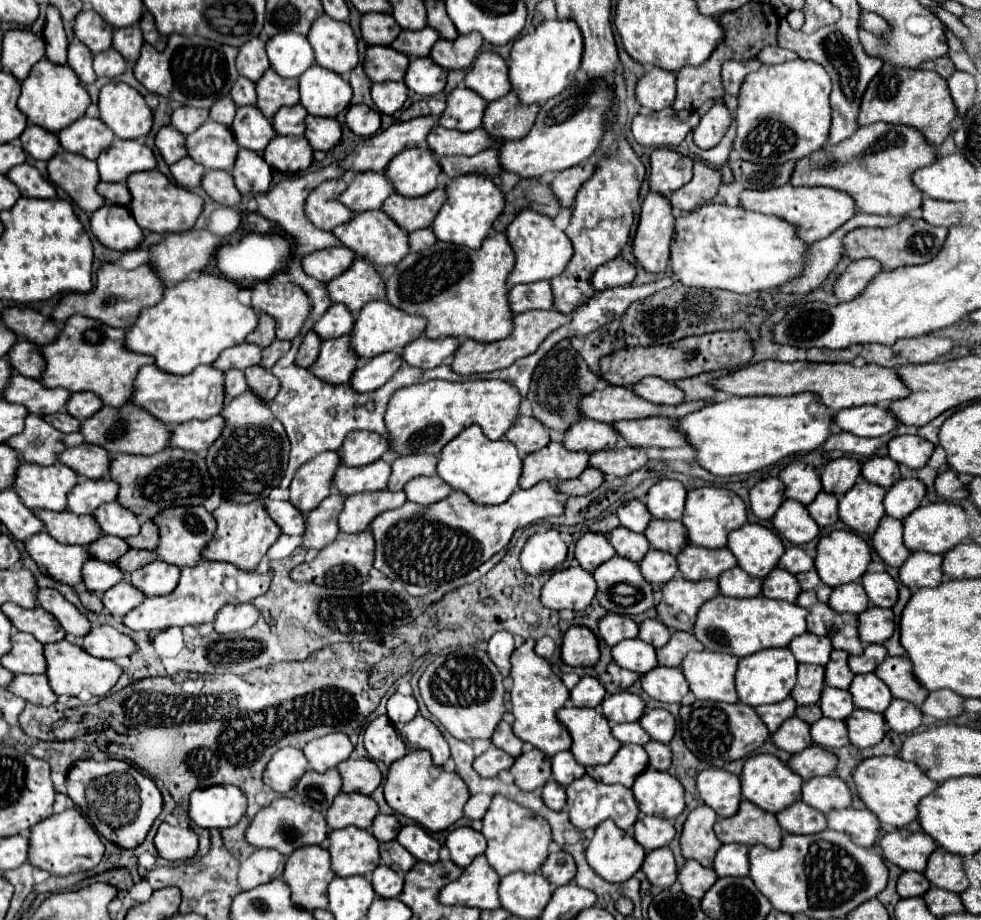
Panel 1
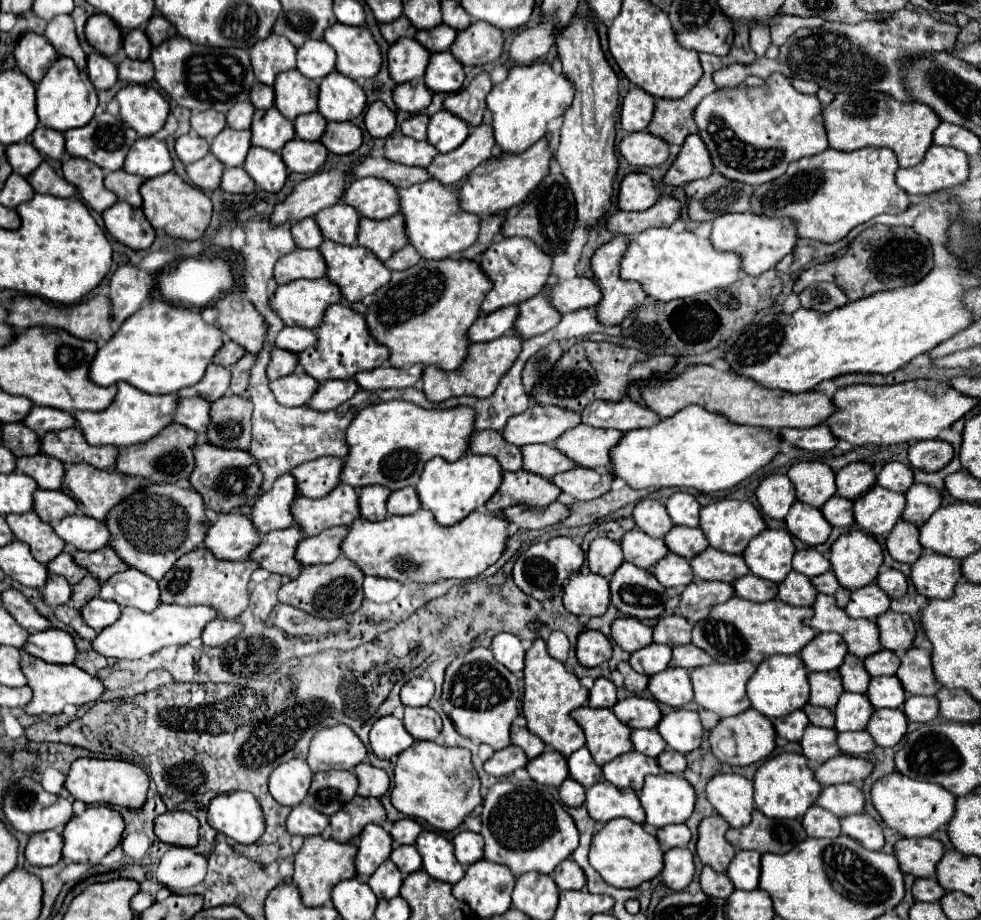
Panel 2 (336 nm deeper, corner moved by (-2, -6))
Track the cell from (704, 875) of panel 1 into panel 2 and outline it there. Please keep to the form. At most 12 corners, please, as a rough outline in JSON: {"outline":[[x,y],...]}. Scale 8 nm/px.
{"outline":[[701,870],[701,890],[713,898],[727,898],[735,890],[727,874]]}

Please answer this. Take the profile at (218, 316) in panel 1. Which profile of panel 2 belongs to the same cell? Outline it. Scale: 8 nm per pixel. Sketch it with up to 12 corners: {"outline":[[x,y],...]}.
{"outline":[[149,300],[89,374],[147,394],[203,378],[223,330]]}

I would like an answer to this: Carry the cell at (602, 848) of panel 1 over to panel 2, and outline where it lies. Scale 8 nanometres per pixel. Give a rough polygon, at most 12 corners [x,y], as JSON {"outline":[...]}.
{"outline":[[633,820],[607,822],[591,866],[615,888],[637,888],[663,868],[653,834]]}

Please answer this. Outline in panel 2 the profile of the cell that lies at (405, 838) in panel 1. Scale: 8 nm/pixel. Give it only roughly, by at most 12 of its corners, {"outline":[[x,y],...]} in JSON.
{"outline":[[423,830],[415,842],[423,868],[455,884],[465,868],[453,856],[453,844]]}

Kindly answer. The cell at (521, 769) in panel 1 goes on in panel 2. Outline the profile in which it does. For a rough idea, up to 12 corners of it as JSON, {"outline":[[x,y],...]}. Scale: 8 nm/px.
{"outline":[[547,748],[527,762],[529,776],[555,786],[569,776],[567,758]]}

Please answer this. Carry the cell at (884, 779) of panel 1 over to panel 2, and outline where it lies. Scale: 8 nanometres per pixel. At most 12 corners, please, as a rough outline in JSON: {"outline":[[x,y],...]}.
{"outline":[[893,772],[871,800],[901,836],[931,836],[957,798],[935,782]]}

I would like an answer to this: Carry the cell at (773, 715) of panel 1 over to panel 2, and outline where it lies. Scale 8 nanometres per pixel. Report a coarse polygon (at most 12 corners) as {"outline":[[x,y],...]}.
{"outline":[[803,710],[773,720],[777,736],[801,740],[809,720]]}

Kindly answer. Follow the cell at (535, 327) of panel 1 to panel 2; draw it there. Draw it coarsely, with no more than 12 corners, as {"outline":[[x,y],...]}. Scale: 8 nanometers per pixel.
{"outline":[[505,334],[471,344],[457,370],[427,366],[431,402],[463,394],[487,398],[521,354],[523,338]]}

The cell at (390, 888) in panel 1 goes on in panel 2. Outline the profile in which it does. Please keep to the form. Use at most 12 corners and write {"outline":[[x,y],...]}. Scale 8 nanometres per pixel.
{"outline":[[385,860],[369,878],[377,898],[397,898],[401,872]]}

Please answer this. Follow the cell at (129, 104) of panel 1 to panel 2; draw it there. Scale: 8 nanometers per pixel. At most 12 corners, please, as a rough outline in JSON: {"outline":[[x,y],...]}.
{"outline":[[129,84],[115,98],[137,136],[163,128],[169,104],[155,88]]}

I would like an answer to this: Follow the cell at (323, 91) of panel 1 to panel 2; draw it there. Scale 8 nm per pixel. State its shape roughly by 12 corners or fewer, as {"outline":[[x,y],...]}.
{"outline":[[333,70],[319,82],[325,120],[355,120],[365,92]]}

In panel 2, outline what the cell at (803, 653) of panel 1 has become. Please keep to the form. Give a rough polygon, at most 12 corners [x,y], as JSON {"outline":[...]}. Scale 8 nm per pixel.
{"outline":[[817,634],[799,656],[809,672],[839,668],[841,634]]}

